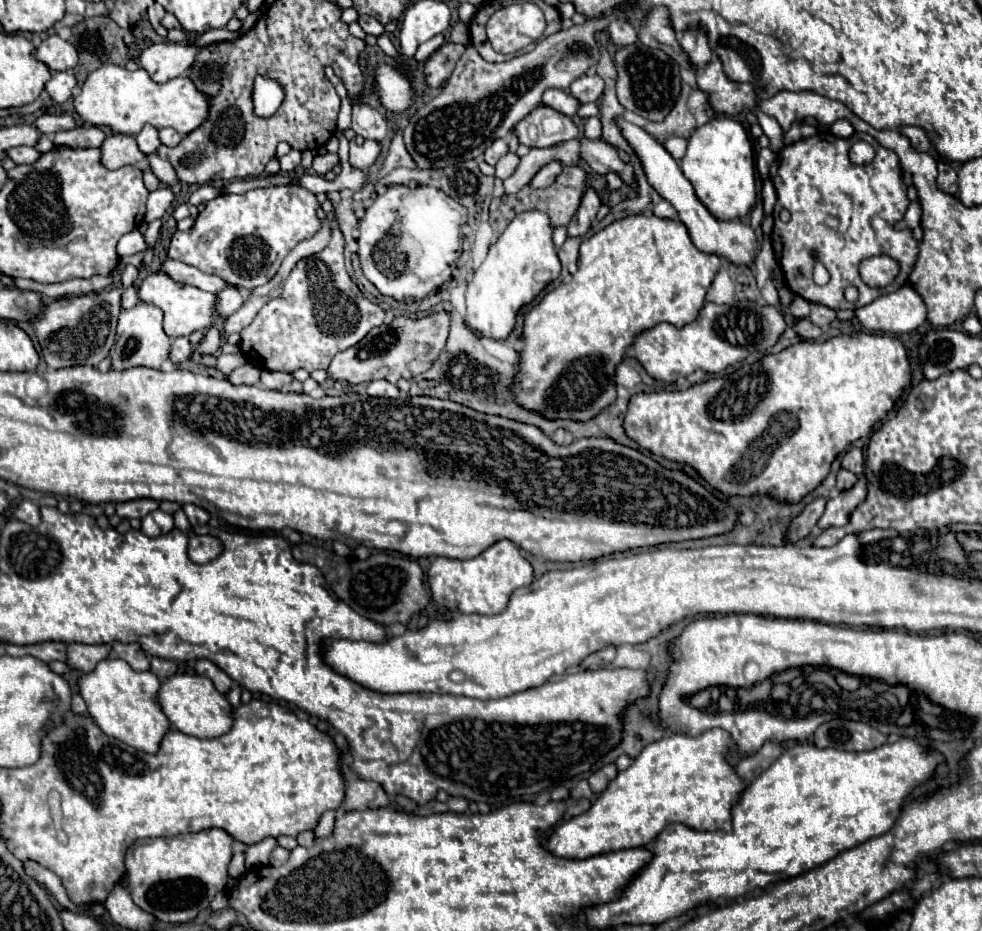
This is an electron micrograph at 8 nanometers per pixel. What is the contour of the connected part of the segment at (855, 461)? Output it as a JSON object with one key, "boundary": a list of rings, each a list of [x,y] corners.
{"boundary":[[[859,448],[847,450],[845,456],[843,456],[843,460],[841,460],[841,464],[843,464],[845,470],[849,470],[849,472],[853,472],[853,474],[861,474],[861,472],[863,472],[863,466],[865,466],[865,462],[863,462],[863,452],[861,452]]]}

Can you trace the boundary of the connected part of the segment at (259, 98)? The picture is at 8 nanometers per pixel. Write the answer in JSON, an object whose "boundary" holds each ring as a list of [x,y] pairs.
{"boundary":[[[255,76],[253,82],[253,112],[259,118],[269,118],[277,112],[277,108],[281,106],[285,98],[283,86],[273,80],[273,78],[265,78],[265,76]]]}

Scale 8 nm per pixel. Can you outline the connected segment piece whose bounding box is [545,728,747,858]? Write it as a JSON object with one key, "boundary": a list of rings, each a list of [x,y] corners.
{"boundary":[[[721,728],[705,730],[699,736],[671,734],[661,740],[651,742],[631,762],[631,766],[625,772],[619,772],[617,778],[609,782],[609,788],[603,794],[599,794],[597,802],[593,802],[593,806],[585,814],[575,816],[569,822],[563,822],[561,826],[557,826],[557,830],[547,838],[545,848],[561,858],[591,858],[591,856],[605,854],[605,852],[649,846],[657,838],[657,834],[667,824],[673,824],[673,822],[681,822],[681,824],[687,824],[697,830],[725,830],[725,832],[729,832],[731,808],[739,802],[739,798],[747,786],[745,780],[741,776],[737,776],[735,768],[727,760],[729,744],[731,744],[731,736],[729,736],[729,732],[725,732]]]}

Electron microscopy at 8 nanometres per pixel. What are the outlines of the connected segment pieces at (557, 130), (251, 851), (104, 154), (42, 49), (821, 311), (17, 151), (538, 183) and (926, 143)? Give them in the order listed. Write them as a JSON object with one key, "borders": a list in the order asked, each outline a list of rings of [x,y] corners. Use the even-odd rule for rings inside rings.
{"borders":[[[[537,106],[525,120],[515,126],[521,144],[547,148],[565,140],[579,136],[579,126],[565,114],[555,112],[553,108]]],[[[269,838],[269,840],[263,840],[263,842],[259,842],[259,844],[253,844],[253,846],[249,846],[247,848],[247,860],[245,860],[245,866],[249,868],[249,870],[253,870],[253,868],[263,868],[267,862],[269,862],[269,854],[271,854],[271,850],[277,846],[277,840],[275,838]]],[[[111,134],[105,138],[101,150],[101,164],[109,170],[117,170],[121,166],[135,166],[139,170],[149,170],[147,158],[137,148],[137,142],[133,136],[127,134]]],[[[51,34],[37,48],[37,59],[49,66],[49,70],[69,70],[77,64],[77,50],[67,40]]],[[[811,302],[811,314],[809,314],[809,320],[811,320],[813,324],[817,324],[819,328],[827,326],[829,322],[833,322],[833,320],[835,320],[835,316],[837,316],[837,312],[835,312],[833,308]]],[[[21,146],[21,148],[11,148],[9,152],[9,158],[15,160],[17,164],[33,164],[39,160],[41,152],[35,150],[35,148],[29,148],[29,146]]],[[[549,162],[547,166],[543,166],[543,168],[531,178],[529,186],[531,186],[531,188],[547,188],[547,186],[557,178],[559,172],[561,172],[561,164]]],[[[905,126],[901,132],[911,140],[911,144],[913,144],[919,152],[929,152],[931,140],[929,140],[929,136],[927,136],[927,132],[925,132],[923,128],[919,128],[919,126]]]]}

